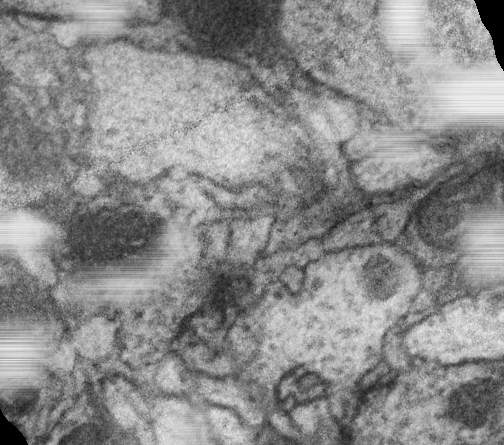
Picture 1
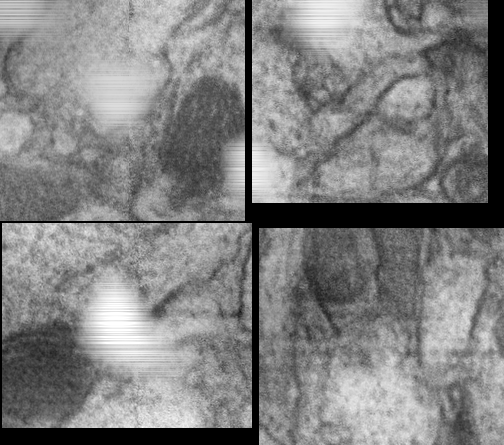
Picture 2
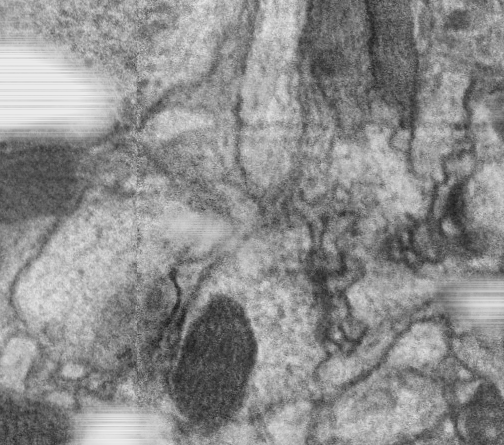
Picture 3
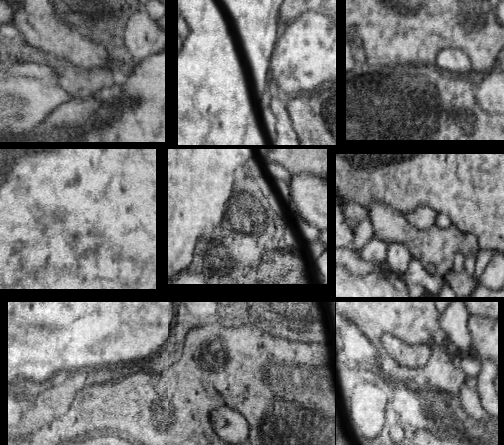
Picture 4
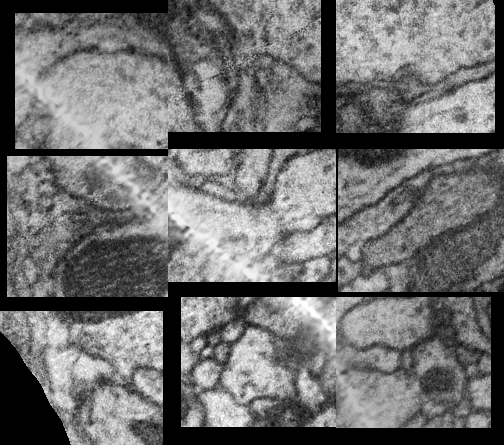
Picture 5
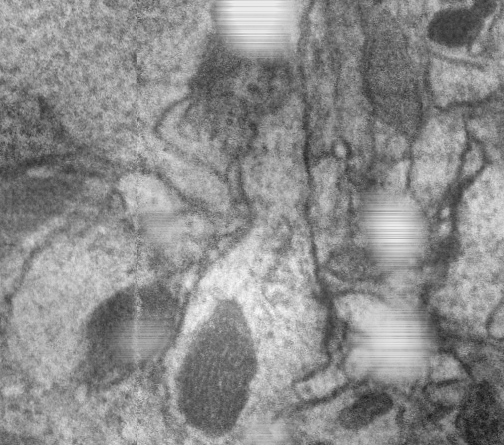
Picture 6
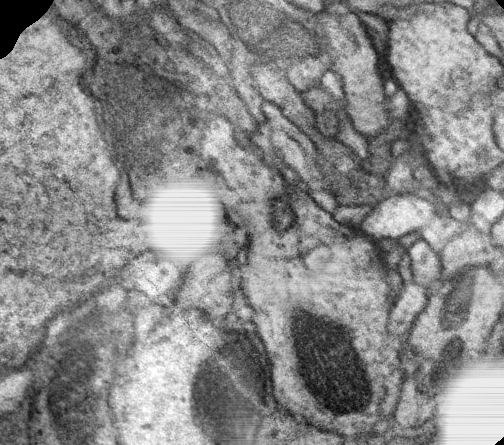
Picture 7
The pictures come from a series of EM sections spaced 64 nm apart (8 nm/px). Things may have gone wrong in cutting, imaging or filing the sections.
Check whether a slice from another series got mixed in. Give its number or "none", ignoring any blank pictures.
4

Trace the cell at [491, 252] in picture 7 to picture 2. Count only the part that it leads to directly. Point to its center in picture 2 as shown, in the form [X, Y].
[411, 99]

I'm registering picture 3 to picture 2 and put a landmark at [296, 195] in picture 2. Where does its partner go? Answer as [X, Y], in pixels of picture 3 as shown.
[312, 437]

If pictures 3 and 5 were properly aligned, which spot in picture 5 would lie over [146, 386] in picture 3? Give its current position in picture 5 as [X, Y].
[70, 222]

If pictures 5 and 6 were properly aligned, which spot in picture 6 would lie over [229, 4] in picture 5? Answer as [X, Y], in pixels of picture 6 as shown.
[81, 131]

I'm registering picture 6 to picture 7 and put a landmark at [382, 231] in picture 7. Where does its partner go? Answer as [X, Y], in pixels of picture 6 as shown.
[344, 315]

